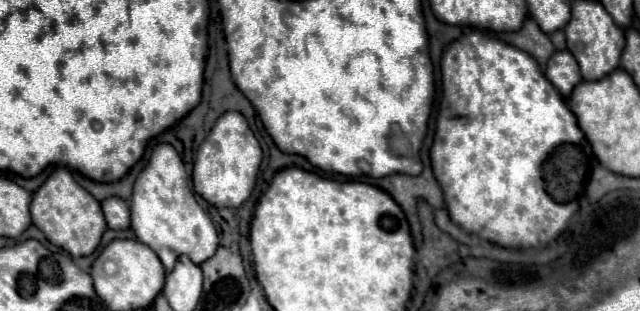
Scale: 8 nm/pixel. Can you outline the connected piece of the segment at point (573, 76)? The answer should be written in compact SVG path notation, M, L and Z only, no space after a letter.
M568 50L554 52L546 66L546 78L560 90L564 98L570 96L570 90L582 80L578 74L578 64Z

